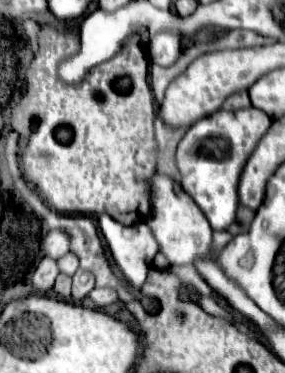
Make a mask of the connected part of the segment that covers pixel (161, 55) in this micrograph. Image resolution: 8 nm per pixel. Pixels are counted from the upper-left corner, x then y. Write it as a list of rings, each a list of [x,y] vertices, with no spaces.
[[[164,32],[164,34],[156,34],[152,44],[150,44],[150,60],[158,66],[170,66],[176,62],[176,58],[180,56],[180,38]]]

